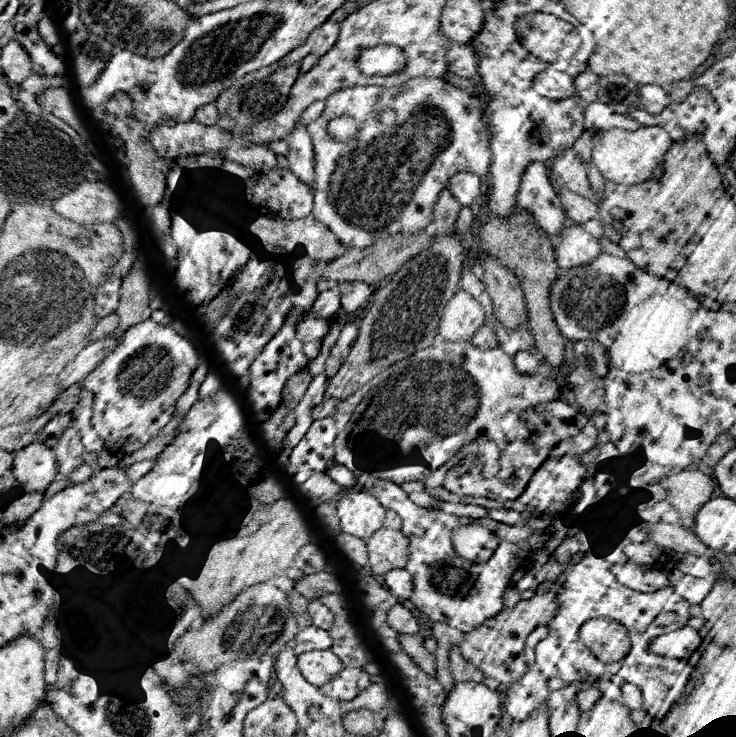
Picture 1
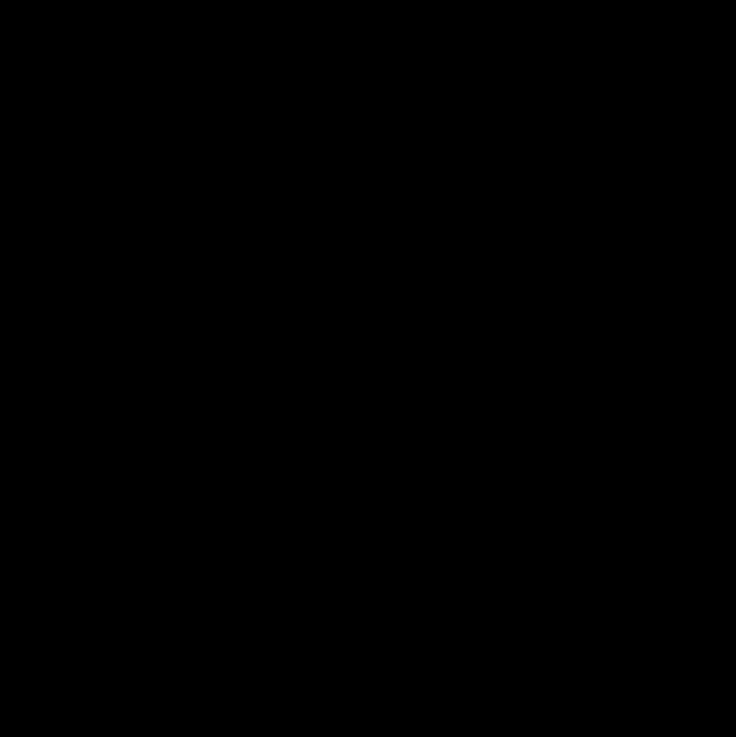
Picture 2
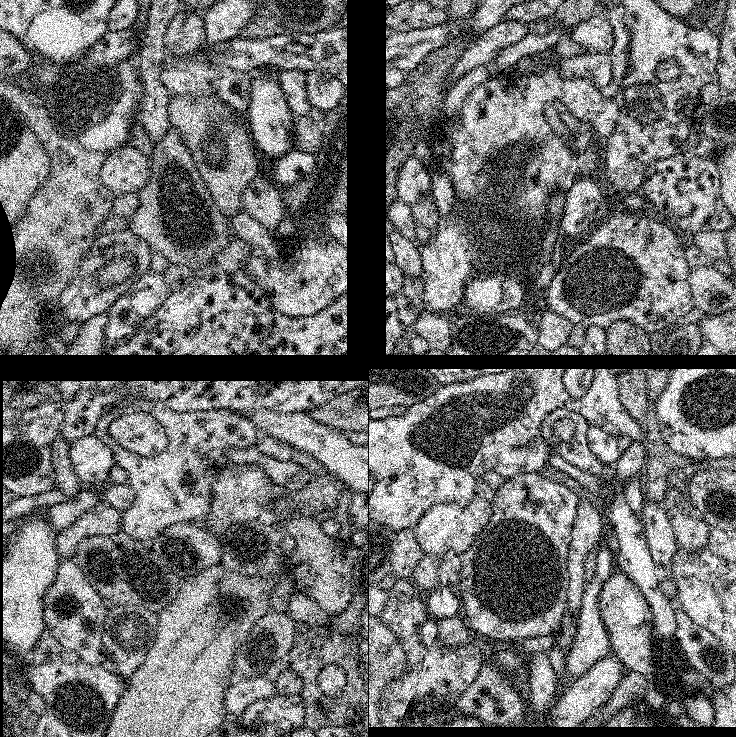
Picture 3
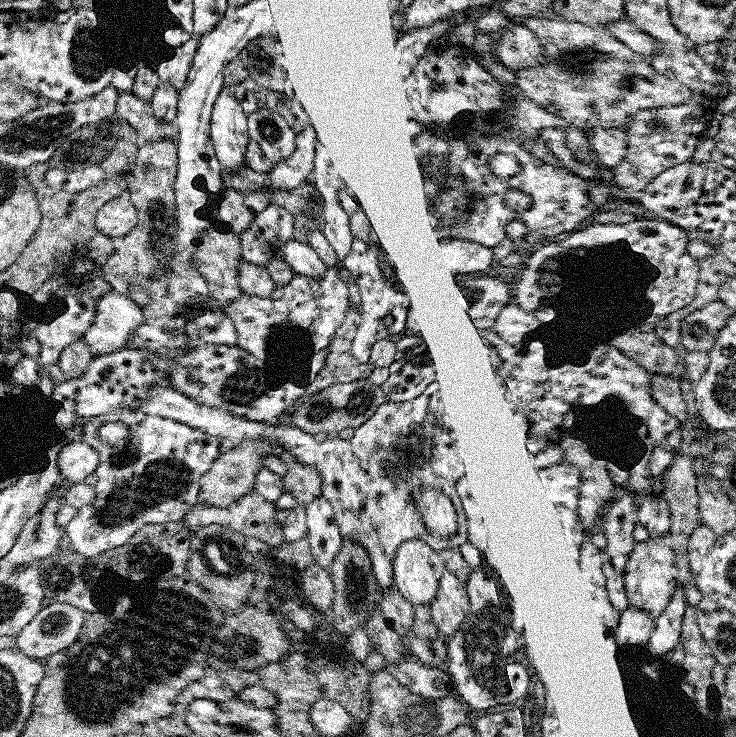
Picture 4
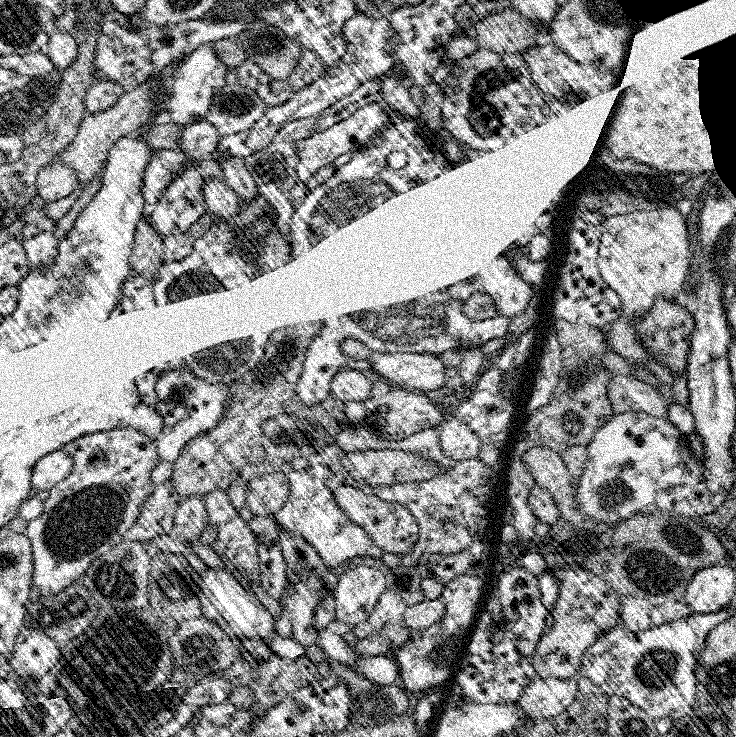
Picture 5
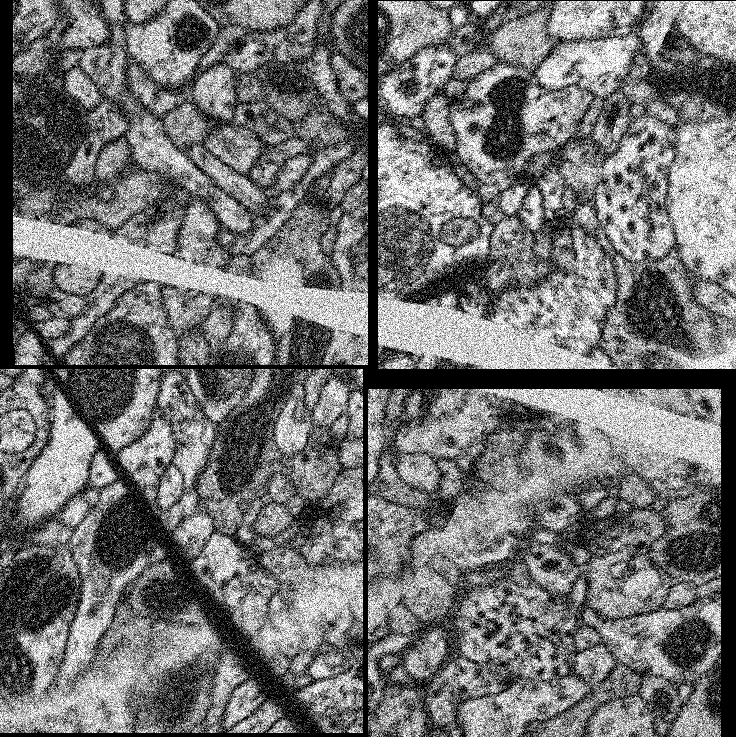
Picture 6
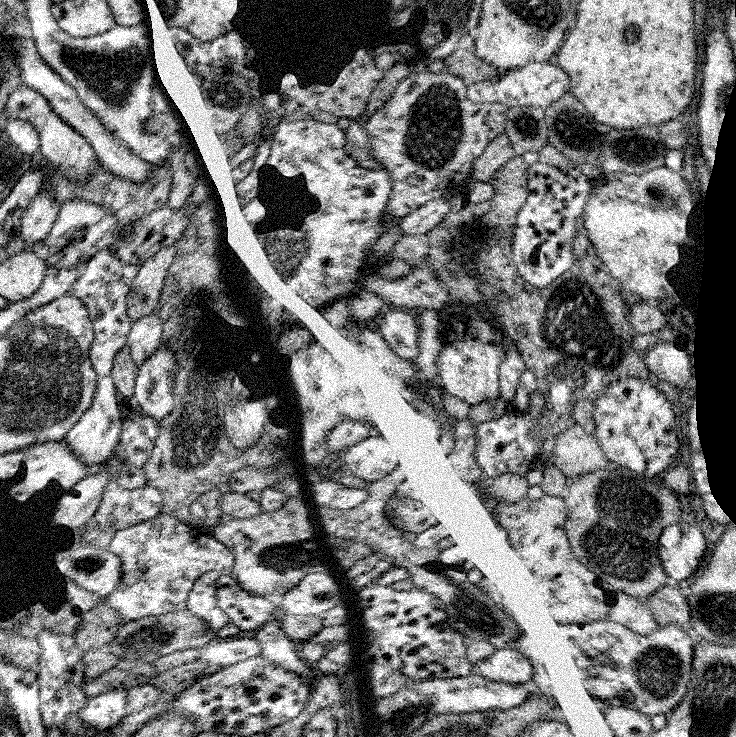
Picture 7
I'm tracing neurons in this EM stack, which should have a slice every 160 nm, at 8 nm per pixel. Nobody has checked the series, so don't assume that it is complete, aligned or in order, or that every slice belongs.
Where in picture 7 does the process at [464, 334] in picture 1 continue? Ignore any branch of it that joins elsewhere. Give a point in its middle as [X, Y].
[374, 458]

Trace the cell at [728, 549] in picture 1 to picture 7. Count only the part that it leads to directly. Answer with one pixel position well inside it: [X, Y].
[682, 548]

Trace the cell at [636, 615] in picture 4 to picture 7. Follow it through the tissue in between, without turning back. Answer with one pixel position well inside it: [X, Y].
[510, 668]

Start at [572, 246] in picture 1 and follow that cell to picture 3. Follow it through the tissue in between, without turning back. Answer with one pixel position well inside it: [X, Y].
[712, 292]

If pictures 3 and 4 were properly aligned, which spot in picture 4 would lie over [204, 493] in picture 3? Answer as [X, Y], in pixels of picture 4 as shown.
[177, 493]

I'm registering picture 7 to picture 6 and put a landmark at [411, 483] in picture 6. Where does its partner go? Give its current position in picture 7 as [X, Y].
[360, 467]

